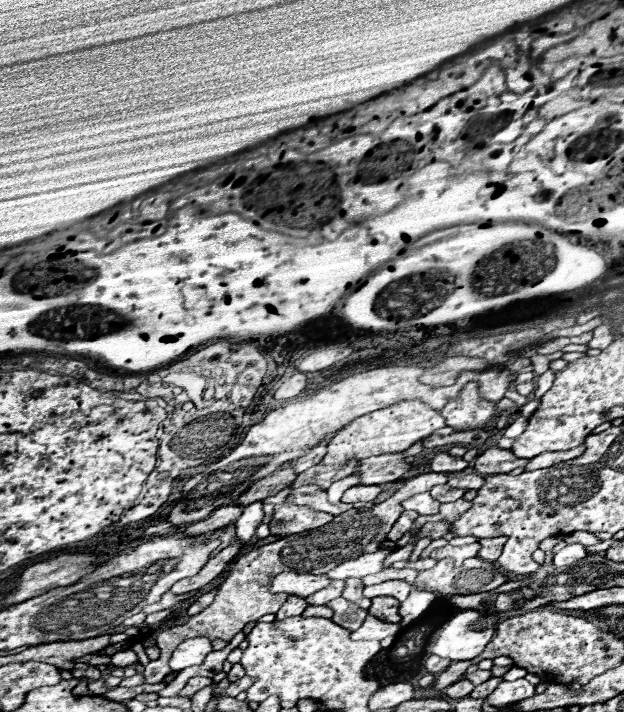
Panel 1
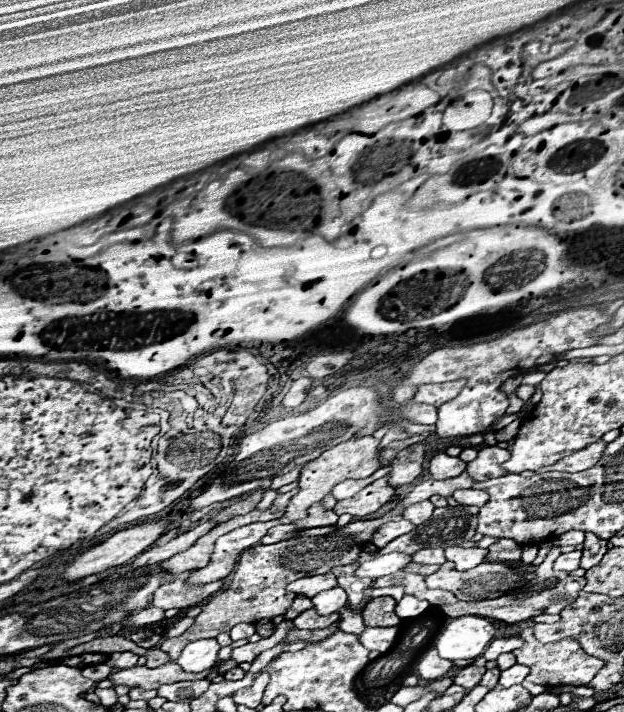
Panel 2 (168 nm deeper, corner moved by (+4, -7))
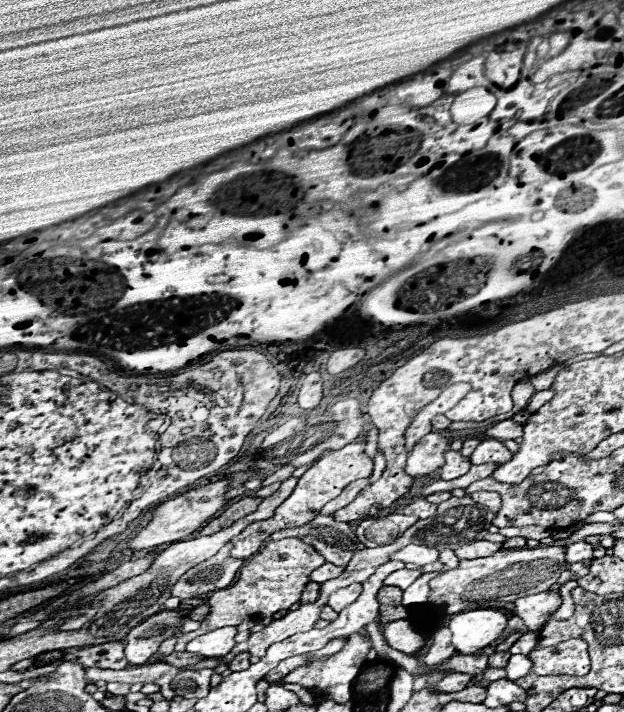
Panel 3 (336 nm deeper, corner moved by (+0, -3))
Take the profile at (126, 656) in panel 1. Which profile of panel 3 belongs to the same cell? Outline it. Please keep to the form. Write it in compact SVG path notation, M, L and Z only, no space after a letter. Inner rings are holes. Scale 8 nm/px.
M164 609L148 619L144 623L136 625L128 637L126 637L126 657L132 665L144 665L148 663L160 643L168 637L178 635L180 625L186 621L186 617L178 609Z

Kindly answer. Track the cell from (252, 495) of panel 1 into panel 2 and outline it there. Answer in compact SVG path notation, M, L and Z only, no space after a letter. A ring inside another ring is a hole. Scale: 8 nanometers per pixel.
M258 489L258 491L254 491L252 495L248 495L248 497L244 497L244 499L236 501L236 503L232 503L230 507L222 509L222 511L216 515L216 521L218 521L218 523L224 523L224 521L228 521L228 519L232 519L232 517L236 517L236 515L244 515L244 513L252 511L252 509L260 503L262 493L264 493L264 489Z

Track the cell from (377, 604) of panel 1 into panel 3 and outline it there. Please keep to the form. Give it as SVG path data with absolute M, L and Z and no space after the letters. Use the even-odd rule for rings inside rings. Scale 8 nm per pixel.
M382 587L378 593L380 601L380 621L390 623L408 617L408 609L402 605L402 589Z

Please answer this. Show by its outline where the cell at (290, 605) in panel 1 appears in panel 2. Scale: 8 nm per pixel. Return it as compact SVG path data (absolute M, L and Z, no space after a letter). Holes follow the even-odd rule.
M298 595L298 597L292 601L292 605L288 607L284 619L292 621L294 617L298 617L302 611L306 611L306 609L310 609L310 607L312 607L312 601L310 601L310 599L304 599L304 595Z

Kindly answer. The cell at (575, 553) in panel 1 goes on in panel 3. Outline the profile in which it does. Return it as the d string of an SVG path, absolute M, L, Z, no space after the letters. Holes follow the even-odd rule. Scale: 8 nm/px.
M586 541L568 543L566 561L568 561L568 563L576 563L576 561L586 561L586 559L592 559L592 551L594 551L594 545L590 545L590 543L586 543Z

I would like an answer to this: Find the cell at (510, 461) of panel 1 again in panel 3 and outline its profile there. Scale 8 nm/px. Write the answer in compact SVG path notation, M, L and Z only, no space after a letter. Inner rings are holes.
M484 439L476 447L476 451L472 453L470 459L472 459L474 465L482 465L482 463L490 463L490 461L502 465L508 459L512 459L512 453L508 451L508 447L502 441L498 441L498 439Z

